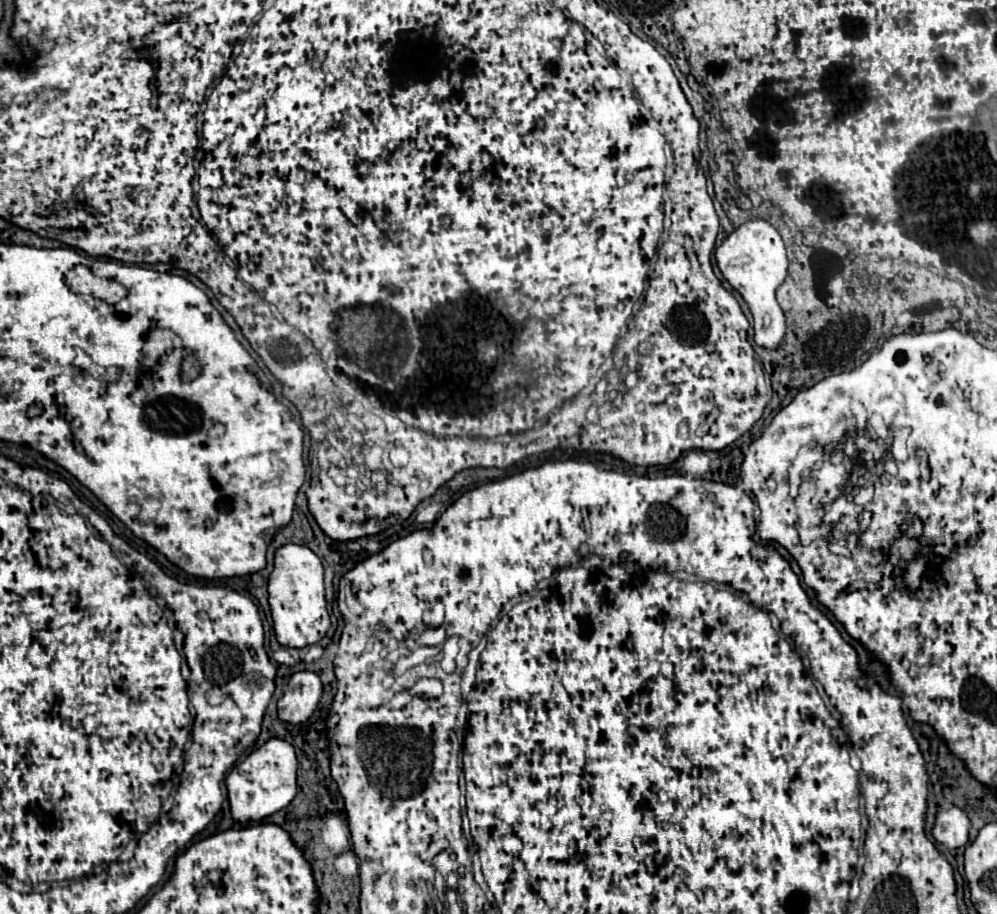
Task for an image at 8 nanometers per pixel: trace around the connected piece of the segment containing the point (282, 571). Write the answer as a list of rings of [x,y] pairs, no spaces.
[[[283,545],[275,551],[275,567],[267,583],[269,607],[275,637],[283,647],[303,649],[315,645],[327,633],[331,621],[323,593],[323,565],[319,557],[303,545]]]

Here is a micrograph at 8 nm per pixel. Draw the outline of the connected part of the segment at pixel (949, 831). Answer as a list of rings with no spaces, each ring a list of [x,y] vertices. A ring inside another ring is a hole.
[[[951,807],[945,811],[937,811],[935,823],[931,827],[931,835],[947,849],[957,849],[969,841],[969,829],[971,823],[967,815],[959,807]]]

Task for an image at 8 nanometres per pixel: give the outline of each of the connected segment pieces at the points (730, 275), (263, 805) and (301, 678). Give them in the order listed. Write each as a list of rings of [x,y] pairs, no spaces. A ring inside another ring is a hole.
[[[755,219],[747,221],[741,227],[737,227],[717,249],[715,249],[717,267],[727,279],[727,283],[745,299],[745,303],[751,309],[753,315],[753,329],[755,329],[755,343],[765,349],[777,349],[781,341],[785,339],[787,327],[785,327],[785,315],[775,301],[777,287],[787,277],[787,253],[785,245],[777,233],[777,229],[765,221]]]
[[[269,739],[255,749],[243,763],[235,765],[225,777],[229,809],[233,821],[245,825],[249,821],[263,821],[291,803],[297,793],[297,759],[293,747],[283,739]]]
[[[299,671],[295,673],[285,691],[283,697],[277,703],[277,715],[281,721],[287,723],[303,723],[311,717],[313,709],[317,707],[323,693],[321,679],[311,671]]]

